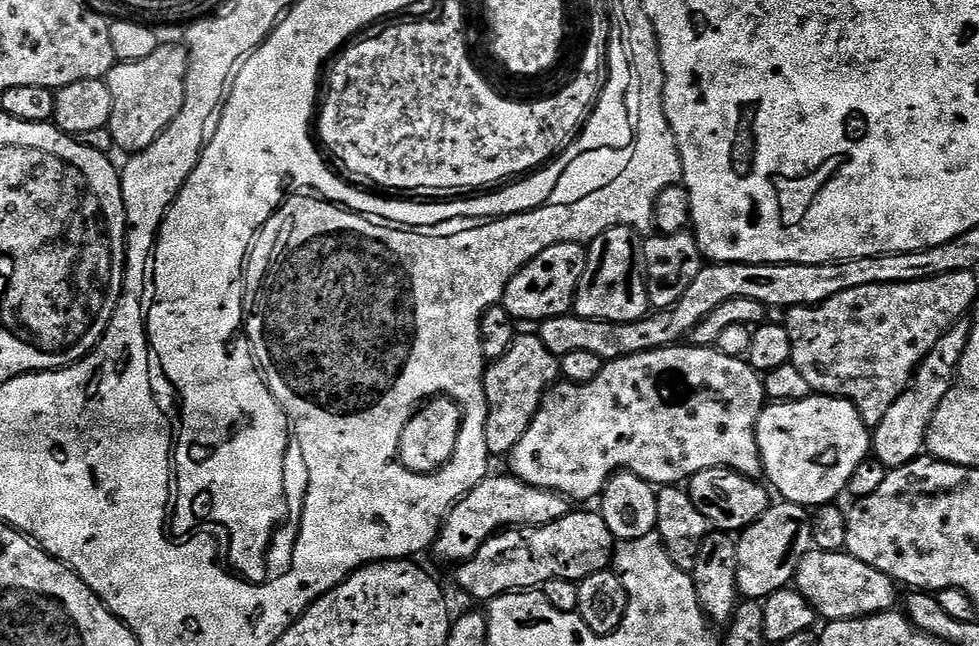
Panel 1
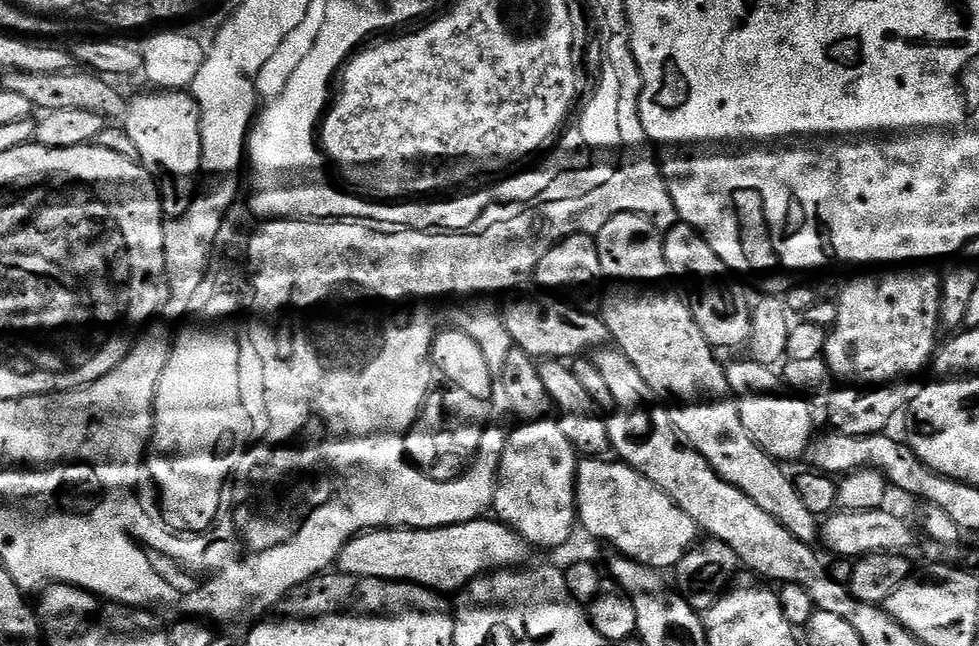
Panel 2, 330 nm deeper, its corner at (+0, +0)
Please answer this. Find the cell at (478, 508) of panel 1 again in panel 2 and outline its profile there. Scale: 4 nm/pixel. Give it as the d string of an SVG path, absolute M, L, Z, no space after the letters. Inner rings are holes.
M589 456L576 465L576 515L579 527L585 528L594 539L609 544L619 555L637 560L648 568L675 569L676 563L697 543L696 523L692 521L690 514L686 514L686 510L682 510L670 497L662 494L662 490L658 490L658 486L654 486L650 478L646 478L619 458L608 459Z

